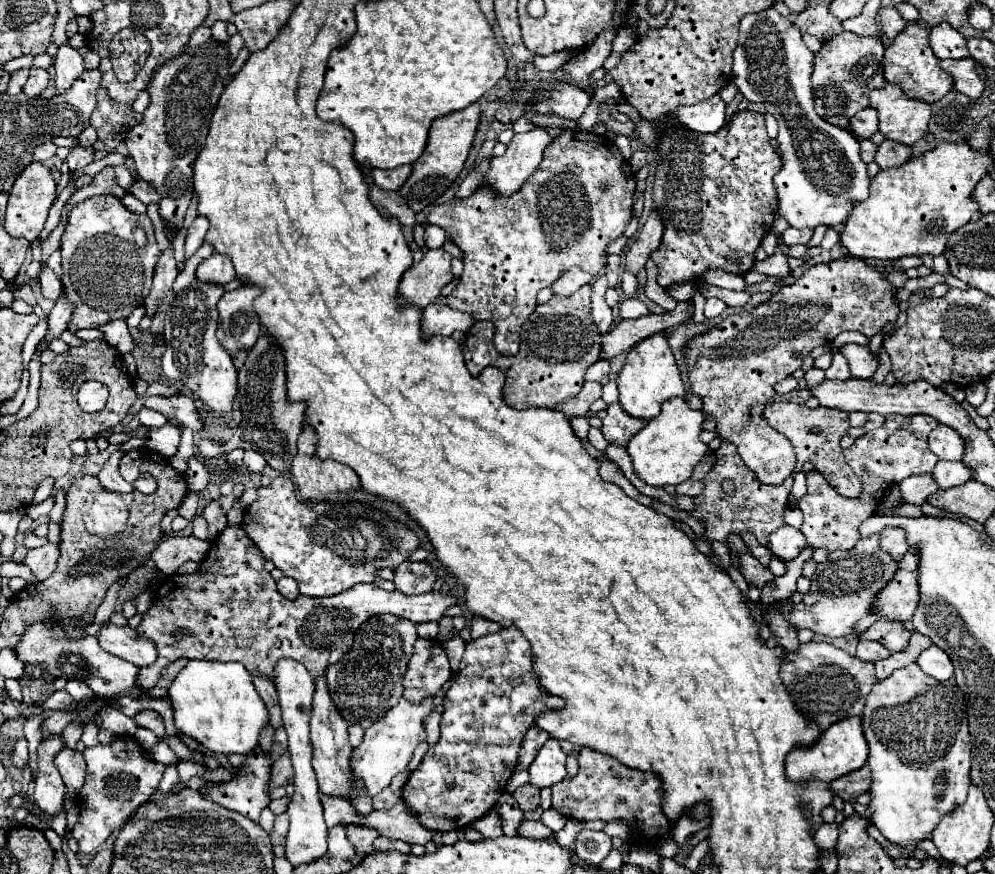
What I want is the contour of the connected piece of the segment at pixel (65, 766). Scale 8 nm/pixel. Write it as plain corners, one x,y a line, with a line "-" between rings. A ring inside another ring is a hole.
64,747
54,757
54,763
56,763
66,787
68,787
68,793
72,797
78,797
78,789
82,787
84,773
86,773
86,763
84,763
82,752
78,751
78,749

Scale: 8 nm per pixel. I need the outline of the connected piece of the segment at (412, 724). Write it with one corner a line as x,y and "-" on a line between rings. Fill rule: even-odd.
400,697
398,705
392,707
380,721
376,721
372,727
366,729
364,741
358,749
352,753
352,771
358,779
364,781
368,795
378,795
384,787
390,785
392,777
402,773
420,741
426,741
426,729
424,729
424,717
434,709
434,697
426,697
420,703
410,703
408,699

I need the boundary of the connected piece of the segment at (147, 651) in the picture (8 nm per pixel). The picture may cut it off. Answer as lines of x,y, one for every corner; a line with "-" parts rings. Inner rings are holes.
108,623
102,627
98,641
104,651
126,659
138,667
148,667
158,659
158,651
154,647
154,641
138,637
134,629
118,627
114,623

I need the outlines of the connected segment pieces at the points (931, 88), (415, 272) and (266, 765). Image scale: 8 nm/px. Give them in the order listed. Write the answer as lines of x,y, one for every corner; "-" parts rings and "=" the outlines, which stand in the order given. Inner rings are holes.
908,25
886,47
884,75
886,75
886,81
892,85
898,85
906,93
906,97
912,97
924,103
934,103
952,89
952,77
944,69
940,69
938,59
934,57
928,45
928,29
918,25
=
430,249
424,253
422,261
414,263
402,277
400,283
400,303
412,303
418,307
430,305
440,289
452,281
452,255
444,249
=
258,747
254,749
254,753
248,755
246,765
242,765
242,771
236,773
234,781
206,787
200,791
208,799
220,803
222,807
238,811
252,821
258,821
262,809
270,805
268,785
270,785
270,761

